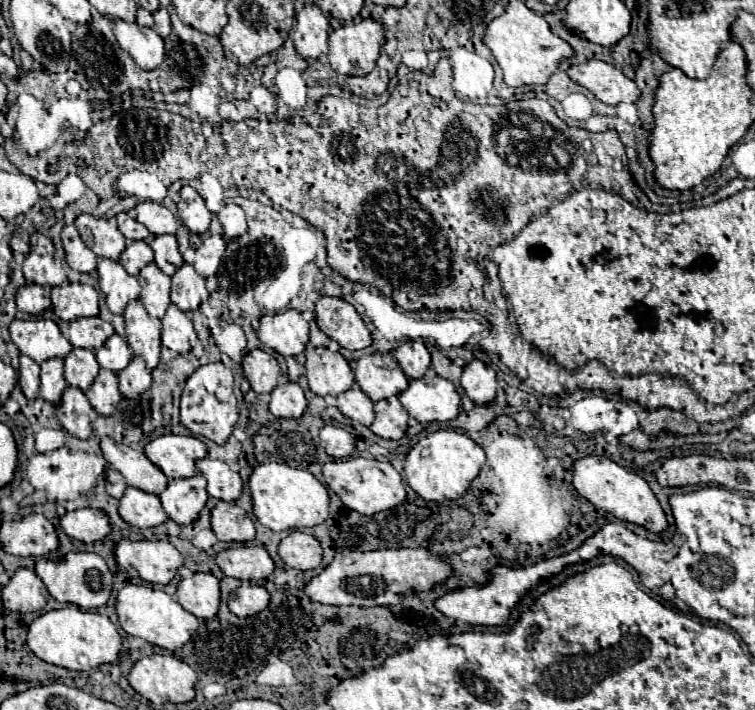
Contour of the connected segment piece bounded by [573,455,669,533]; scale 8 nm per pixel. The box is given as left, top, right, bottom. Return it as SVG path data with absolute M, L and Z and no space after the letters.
M589 455L589 457L575 461L575 465L573 465L573 485L579 491L579 495L589 499L597 509L611 513L621 521L641 525L641 527L645 527L647 531L653 531L653 533L663 533L669 527L667 517L665 517L655 493L651 491L649 483L643 477L639 477L637 473L623 469L621 465L613 463L607 457Z

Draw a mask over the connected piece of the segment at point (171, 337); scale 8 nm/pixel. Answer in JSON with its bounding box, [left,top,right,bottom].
[161,305,197,355]

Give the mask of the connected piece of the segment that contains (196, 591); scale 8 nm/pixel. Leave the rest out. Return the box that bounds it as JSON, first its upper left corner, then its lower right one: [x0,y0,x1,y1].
[177,573,221,619]

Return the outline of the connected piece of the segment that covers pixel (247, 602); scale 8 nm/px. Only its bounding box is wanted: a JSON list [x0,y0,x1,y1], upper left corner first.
[227,585,269,617]

